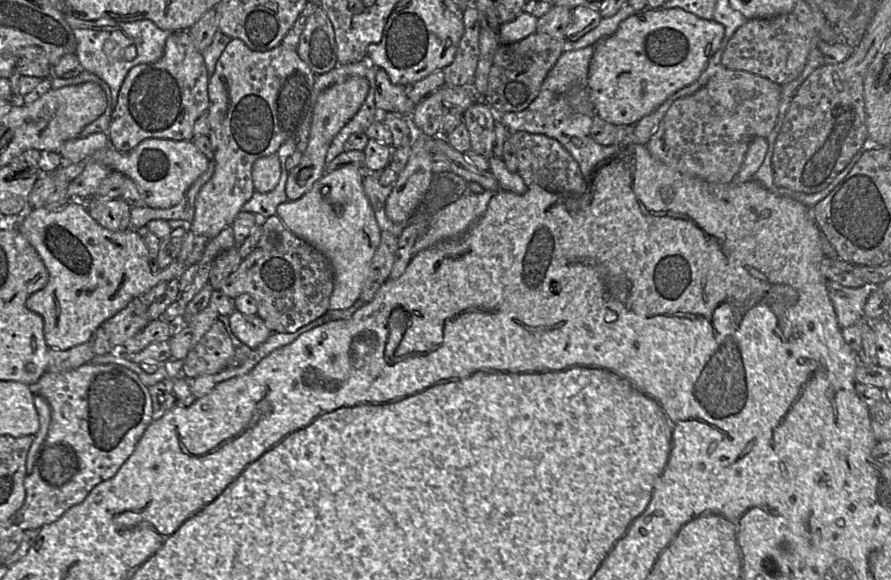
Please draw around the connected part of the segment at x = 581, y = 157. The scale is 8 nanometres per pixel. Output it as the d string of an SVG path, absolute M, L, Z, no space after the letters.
M589 46L579 50L564 51L554 68L548 73L539 94L525 110L499 114L499 120L508 130L508 134L527 132L545 135L557 140L578 163L583 177L587 180L600 163L616 155L621 147L625 146L602 146L595 142L590 136L590 128L594 123L593 118L574 112L568 102L569 92L573 88L587 87L588 69L594 47Z

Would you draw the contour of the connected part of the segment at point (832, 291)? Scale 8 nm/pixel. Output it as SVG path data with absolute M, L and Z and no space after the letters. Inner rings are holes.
M826 280L826 287L840 329L854 326L865 319L863 308L871 287L845 287L831 280Z

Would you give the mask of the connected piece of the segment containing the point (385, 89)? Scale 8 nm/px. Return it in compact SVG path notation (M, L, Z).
M376 70L375 105L380 112L409 117L416 104L407 96L406 86L393 84L386 72Z

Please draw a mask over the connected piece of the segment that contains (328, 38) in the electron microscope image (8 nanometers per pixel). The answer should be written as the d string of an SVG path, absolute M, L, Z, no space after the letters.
M320 7L308 17L295 52L315 76L337 66L333 26Z

